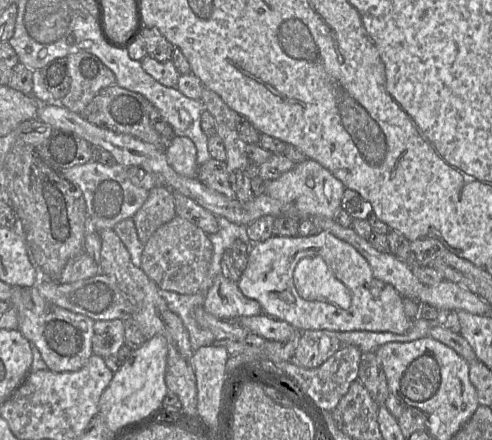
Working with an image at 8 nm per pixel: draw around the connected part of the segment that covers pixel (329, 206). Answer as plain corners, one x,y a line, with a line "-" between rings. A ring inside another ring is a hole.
306,159
282,174
275,180
265,181
265,195
293,204
299,211
299,219
310,219
313,216
323,216
332,219
336,211
341,208
345,191
344,184
327,168
315,160

